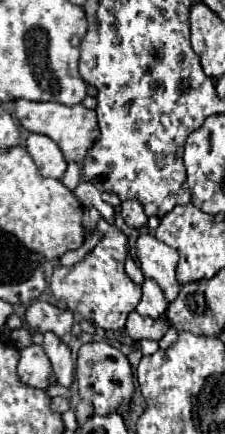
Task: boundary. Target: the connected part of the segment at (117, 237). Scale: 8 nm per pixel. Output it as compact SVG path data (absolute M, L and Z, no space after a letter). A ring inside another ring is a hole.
M101 219L97 223L97 231L101 235L99 243L93 251L89 251L79 263L73 267L57 267L51 275L51 291L69 311L79 317L91 321L95 327L105 331L117 331L125 325L127 315L135 309L141 299L141 287L135 285L125 273L125 261L129 255L129 239L117 229L117 225Z

